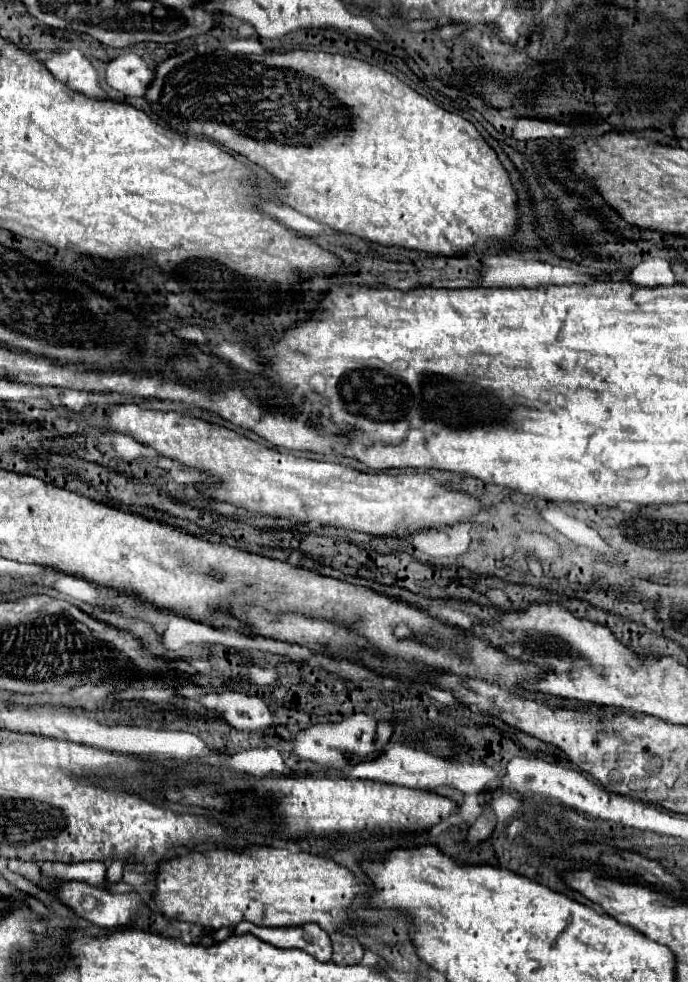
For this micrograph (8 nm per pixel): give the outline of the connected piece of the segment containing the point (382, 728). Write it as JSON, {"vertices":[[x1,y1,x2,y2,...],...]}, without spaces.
{"vertices":[[381,721,379,727,377,727,377,743,375,743,377,749,383,749,383,747,387,745,391,733,393,733,393,723,389,723,389,721]]}

